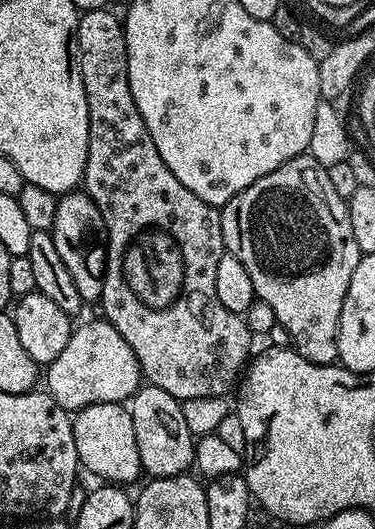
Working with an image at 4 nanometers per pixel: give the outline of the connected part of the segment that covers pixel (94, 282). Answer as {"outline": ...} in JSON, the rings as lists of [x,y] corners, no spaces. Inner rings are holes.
{"outline":[[[78,189],[66,193],[56,200],[57,208],[53,211],[53,227],[51,234],[55,241],[55,249],[59,249],[59,257],[63,257],[63,265],[67,265],[67,273],[75,281],[75,289],[79,289],[82,300],[100,296],[101,287],[105,283],[105,261],[107,258],[107,232],[105,218],[97,202],[84,190]]]}

